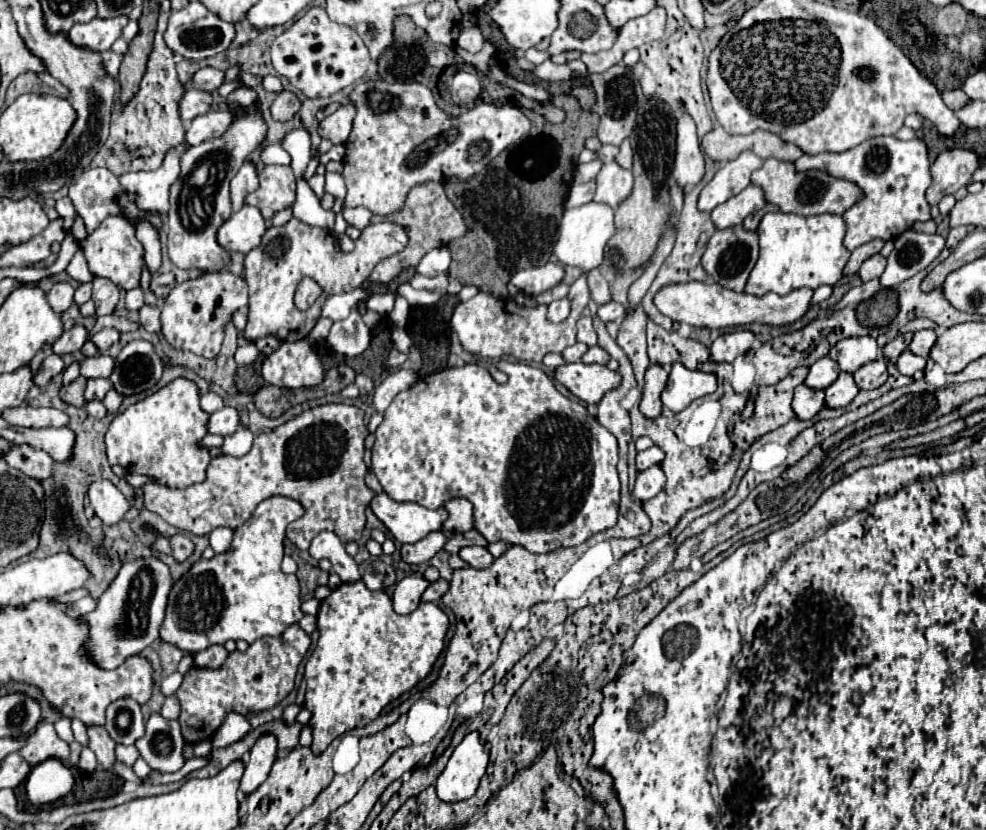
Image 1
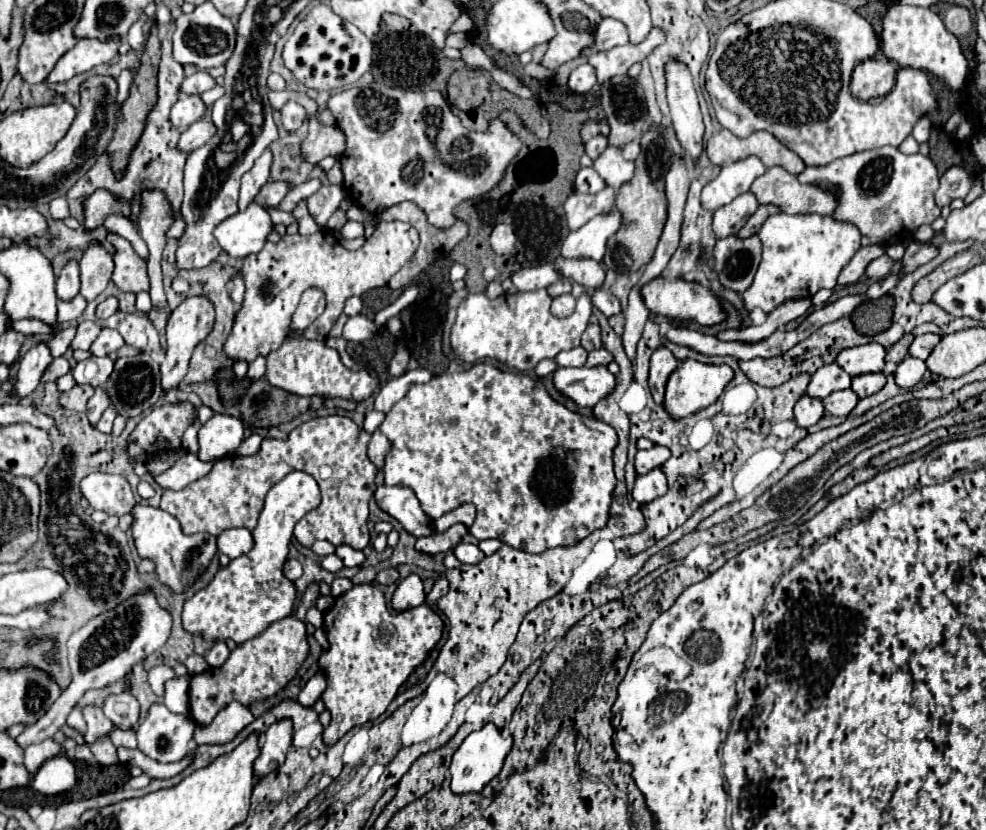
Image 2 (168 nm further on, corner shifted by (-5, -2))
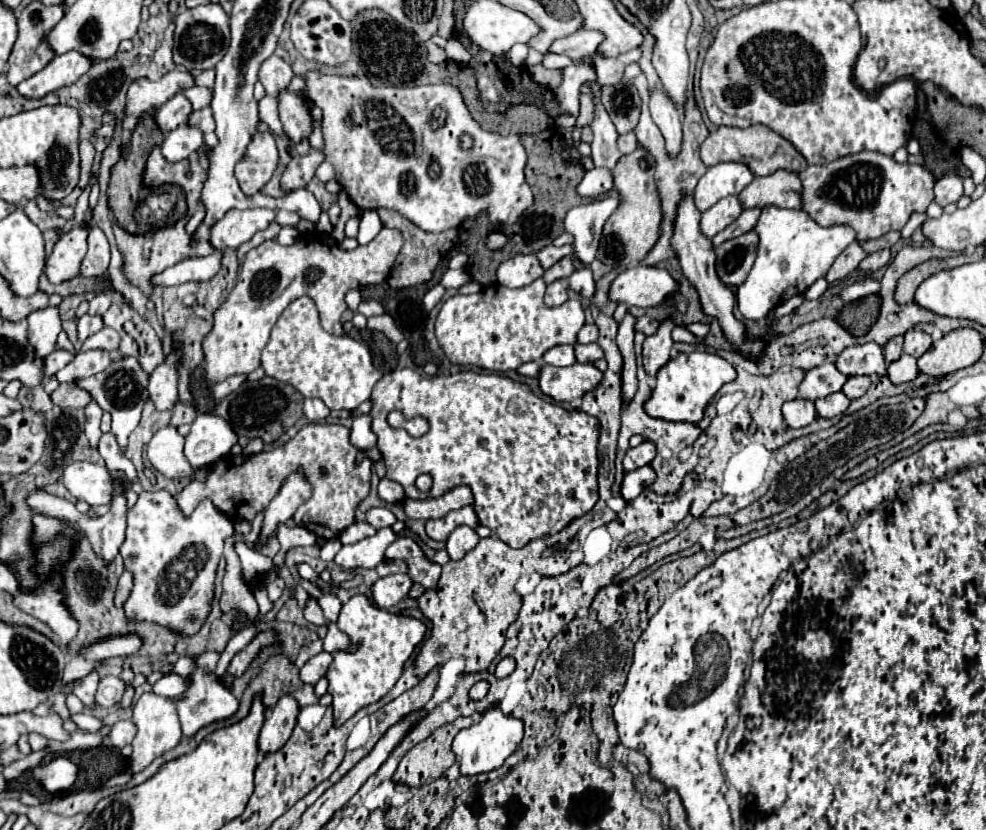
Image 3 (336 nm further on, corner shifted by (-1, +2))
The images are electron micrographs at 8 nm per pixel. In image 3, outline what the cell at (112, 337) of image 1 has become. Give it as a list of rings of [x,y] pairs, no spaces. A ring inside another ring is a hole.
[[[104,326],[100,332],[92,334],[92,336],[84,342],[82,350],[92,350],[92,348],[100,348],[100,350],[116,350],[118,344],[120,344],[120,336],[116,334],[116,330]]]

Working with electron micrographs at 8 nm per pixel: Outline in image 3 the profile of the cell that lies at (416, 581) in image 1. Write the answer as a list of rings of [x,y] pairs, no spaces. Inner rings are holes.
[[[392,574],[372,584],[372,600],[378,608],[390,608],[408,596],[412,580],[408,574]]]

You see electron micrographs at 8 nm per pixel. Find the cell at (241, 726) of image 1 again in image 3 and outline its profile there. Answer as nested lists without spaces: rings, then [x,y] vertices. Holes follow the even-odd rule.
[[[216,652],[200,654],[196,658],[196,670],[188,676],[188,689],[180,698],[174,700],[184,736],[196,734],[202,726],[206,726],[210,722],[230,718],[238,710],[238,700],[234,698],[234,694],[229,689],[222,685],[220,678],[214,674],[218,660],[220,660],[220,654],[216,654]]]

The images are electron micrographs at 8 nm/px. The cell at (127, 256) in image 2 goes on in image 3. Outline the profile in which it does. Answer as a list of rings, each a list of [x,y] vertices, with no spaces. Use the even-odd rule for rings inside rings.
[[[214,252],[206,258],[190,258],[154,276],[154,284],[172,286],[172,284],[184,284],[184,282],[206,282],[218,274],[220,262],[222,262],[222,252]]]

